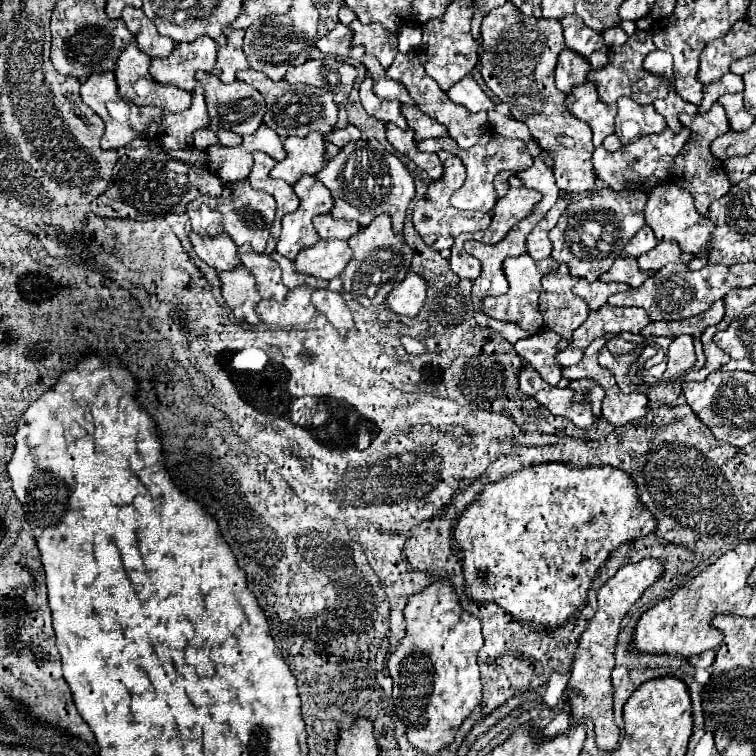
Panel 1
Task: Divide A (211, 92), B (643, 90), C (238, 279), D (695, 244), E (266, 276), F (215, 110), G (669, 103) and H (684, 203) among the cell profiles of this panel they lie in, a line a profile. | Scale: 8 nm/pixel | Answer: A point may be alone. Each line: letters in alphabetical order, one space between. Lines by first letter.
A F
B
C
D H
E
G

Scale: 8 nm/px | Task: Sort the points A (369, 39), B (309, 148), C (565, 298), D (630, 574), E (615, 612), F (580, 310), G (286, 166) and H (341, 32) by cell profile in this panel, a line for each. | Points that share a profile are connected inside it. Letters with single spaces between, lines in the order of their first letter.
A
B G
C F
D E
H

